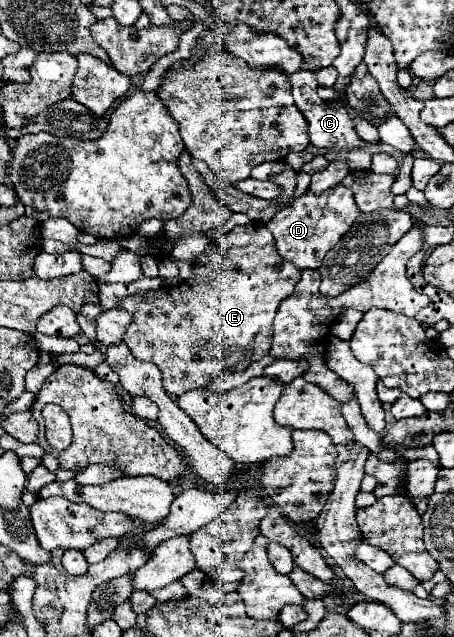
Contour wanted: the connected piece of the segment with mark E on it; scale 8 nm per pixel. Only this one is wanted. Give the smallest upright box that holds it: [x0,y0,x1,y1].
[120,221,300,397]

